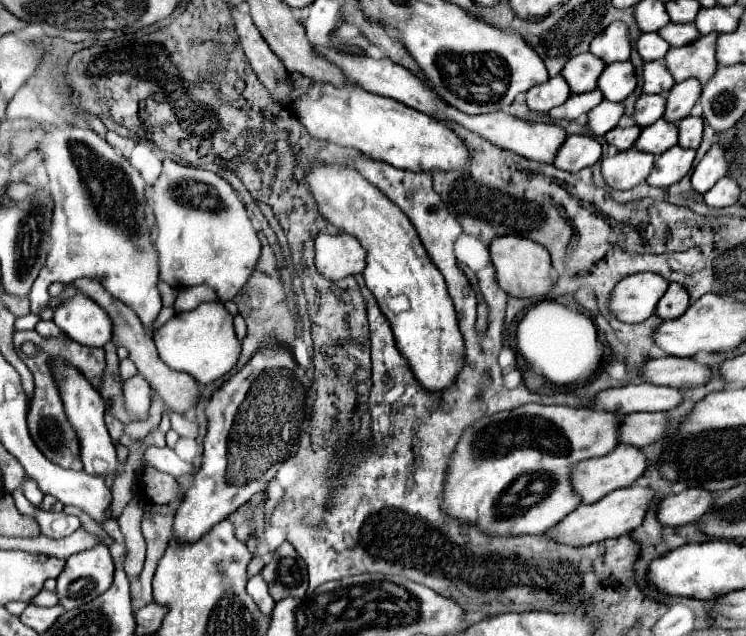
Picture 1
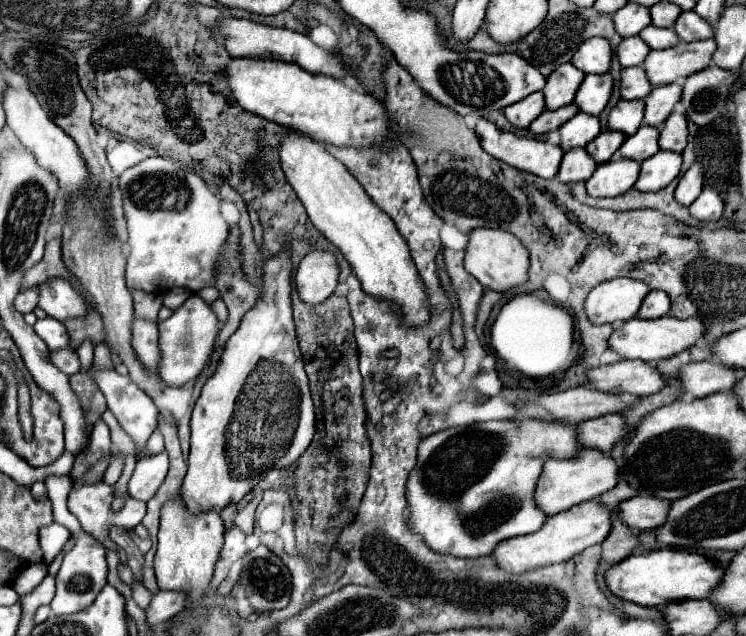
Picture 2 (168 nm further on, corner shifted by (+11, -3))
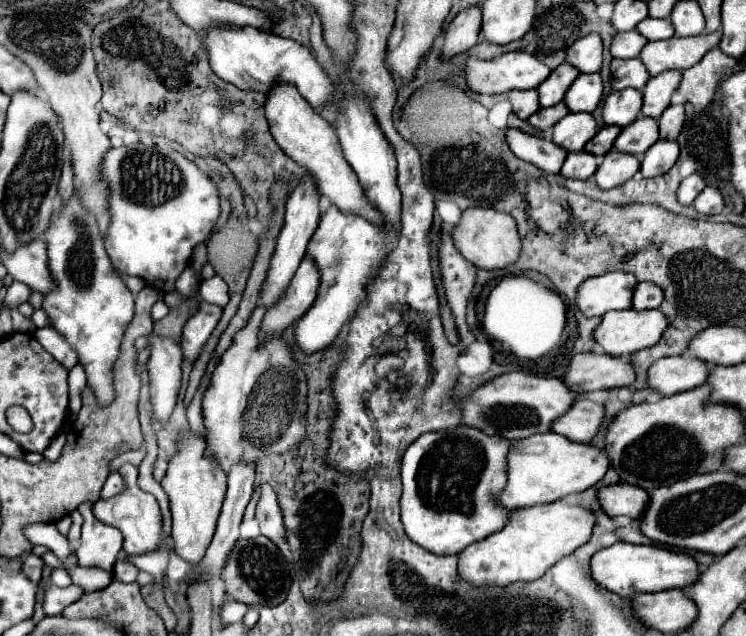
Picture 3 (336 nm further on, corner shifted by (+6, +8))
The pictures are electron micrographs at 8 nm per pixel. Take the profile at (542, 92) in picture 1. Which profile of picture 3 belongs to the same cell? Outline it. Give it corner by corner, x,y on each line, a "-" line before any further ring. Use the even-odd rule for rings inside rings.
537,89
511,91
511,93
509,93
509,99
511,99
511,105
513,105
513,113
515,113
519,119
529,119
533,113
537,113
537,111
541,109

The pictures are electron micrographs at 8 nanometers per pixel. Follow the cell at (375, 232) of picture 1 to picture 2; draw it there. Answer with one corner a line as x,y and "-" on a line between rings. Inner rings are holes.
290,132
280,140
280,164
310,220
352,264
364,292
380,300
394,300
408,324
424,324
430,316
424,296
426,290
412,264
406,240
398,234
390,216
372,204
370,196
360,188
360,182
354,180
348,168
336,160
324,144
300,132

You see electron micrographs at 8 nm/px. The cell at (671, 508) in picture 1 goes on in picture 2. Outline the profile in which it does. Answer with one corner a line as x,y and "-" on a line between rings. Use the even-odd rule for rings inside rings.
634,496
618,506
620,520
632,530
654,530
664,524
668,516
668,500
654,496

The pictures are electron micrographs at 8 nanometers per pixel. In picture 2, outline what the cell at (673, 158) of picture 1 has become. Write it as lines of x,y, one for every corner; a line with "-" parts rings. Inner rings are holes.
660,150
642,162
640,176
634,186
642,192
662,190
680,174
680,164
682,164
682,156
678,152

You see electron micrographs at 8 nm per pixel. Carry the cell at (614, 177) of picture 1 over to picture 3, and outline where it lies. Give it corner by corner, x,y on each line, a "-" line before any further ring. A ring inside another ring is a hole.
611,149
597,167
595,181
601,189
611,189
629,181
637,171
639,171
639,159
635,155

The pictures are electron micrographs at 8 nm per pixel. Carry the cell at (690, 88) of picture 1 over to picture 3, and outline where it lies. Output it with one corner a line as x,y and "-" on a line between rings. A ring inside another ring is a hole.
665,71
657,77
651,77
643,89
643,115
659,119
661,113
669,107
673,91
679,87
681,71

